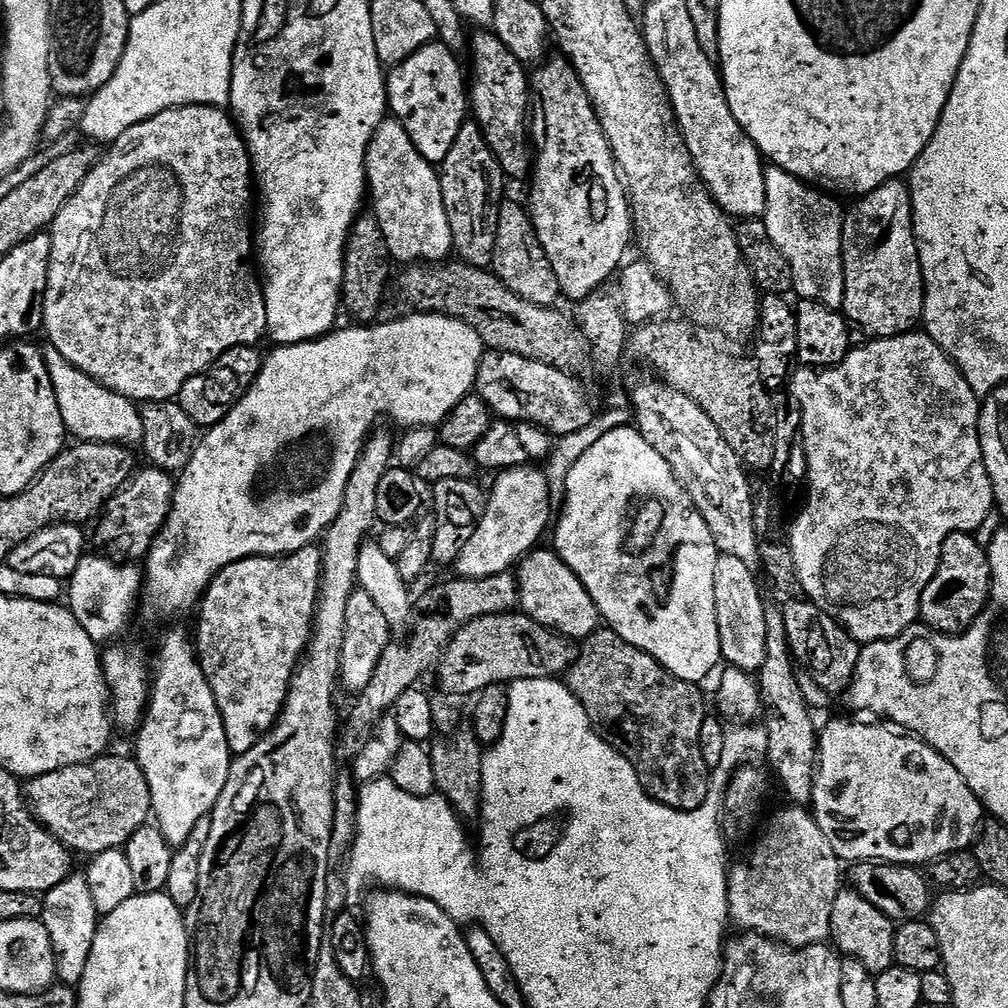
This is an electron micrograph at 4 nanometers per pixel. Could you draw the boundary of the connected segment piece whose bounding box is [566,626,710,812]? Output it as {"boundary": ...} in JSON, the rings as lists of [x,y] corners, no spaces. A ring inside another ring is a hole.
{"boundary":[[[607,626],[597,627],[579,645],[576,661],[566,673],[566,683],[592,719],[592,731],[618,750],[618,754],[625,756],[630,766],[634,766],[640,785],[652,799],[679,812],[693,812],[704,805],[708,797],[710,769],[703,761],[699,744],[706,717],[700,684],[691,684],[670,674],[654,657],[638,650],[638,646],[630,646],[626,638]]]}

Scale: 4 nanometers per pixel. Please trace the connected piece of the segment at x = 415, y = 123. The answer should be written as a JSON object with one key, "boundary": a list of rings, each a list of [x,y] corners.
{"boundary":[[[433,42],[422,46],[406,62],[395,65],[387,73],[388,106],[391,115],[410,134],[410,142],[418,146],[418,154],[426,162],[443,164],[458,130],[470,116],[470,92],[466,87],[466,72],[460,69],[457,53],[445,44]]]}

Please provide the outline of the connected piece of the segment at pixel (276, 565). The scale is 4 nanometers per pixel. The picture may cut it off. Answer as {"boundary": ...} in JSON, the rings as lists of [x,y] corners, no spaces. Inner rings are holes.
{"boundary":[[[316,546],[291,552],[289,556],[251,556],[221,570],[200,599],[200,621],[196,624],[194,647],[210,690],[218,702],[226,742],[233,757],[246,754],[246,750],[254,747],[276,724],[284,709],[292,685],[292,673],[312,640],[323,565],[324,553]]]}

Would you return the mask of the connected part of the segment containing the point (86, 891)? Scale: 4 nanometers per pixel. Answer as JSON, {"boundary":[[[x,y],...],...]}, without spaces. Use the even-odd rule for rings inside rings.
{"boundary":[[[73,874],[67,876],[54,890],[43,893],[44,915],[42,923],[46,926],[46,934],[50,934],[52,949],[56,955],[56,974],[59,983],[79,986],[82,982],[82,974],[86,974],[86,962],[90,959],[90,950],[94,946],[96,932],[100,929],[101,915],[96,911],[94,898],[90,895],[90,882],[87,875]]]}

